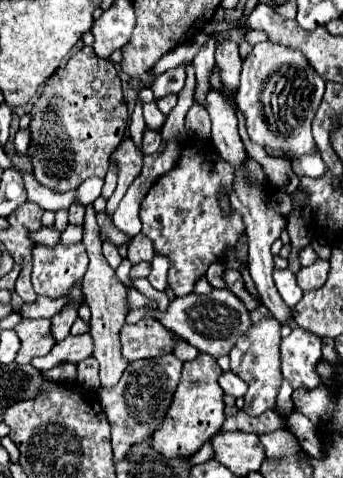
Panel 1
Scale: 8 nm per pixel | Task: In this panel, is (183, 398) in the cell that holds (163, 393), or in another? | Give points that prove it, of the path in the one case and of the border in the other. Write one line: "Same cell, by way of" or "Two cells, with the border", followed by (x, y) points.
Two cells, with the border (150, 442), (155, 430), (159, 428), (167, 417), (168, 409), (173, 401), (173, 394), (179, 385), (184, 363)

